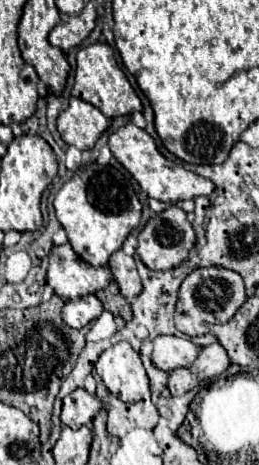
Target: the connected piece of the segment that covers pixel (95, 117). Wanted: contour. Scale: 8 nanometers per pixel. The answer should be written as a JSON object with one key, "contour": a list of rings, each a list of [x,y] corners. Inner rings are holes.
{"contour":[[[72,97],[68,109],[58,117],[56,125],[68,145],[84,151],[94,147],[94,143],[108,129],[110,123],[94,105]]]}

